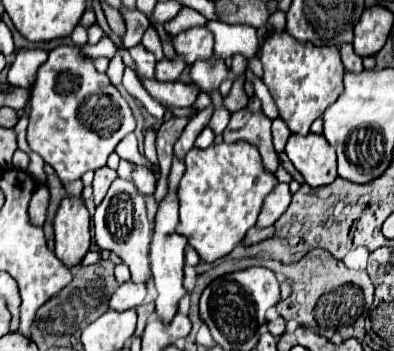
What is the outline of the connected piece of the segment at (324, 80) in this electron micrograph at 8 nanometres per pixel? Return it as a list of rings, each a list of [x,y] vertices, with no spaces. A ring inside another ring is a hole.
[[[286,30],[270,32],[262,44],[262,64],[264,64],[264,84],[268,86],[280,118],[296,134],[308,134],[316,118],[340,96],[344,64],[340,60],[340,50],[336,46],[314,46],[298,42]]]

